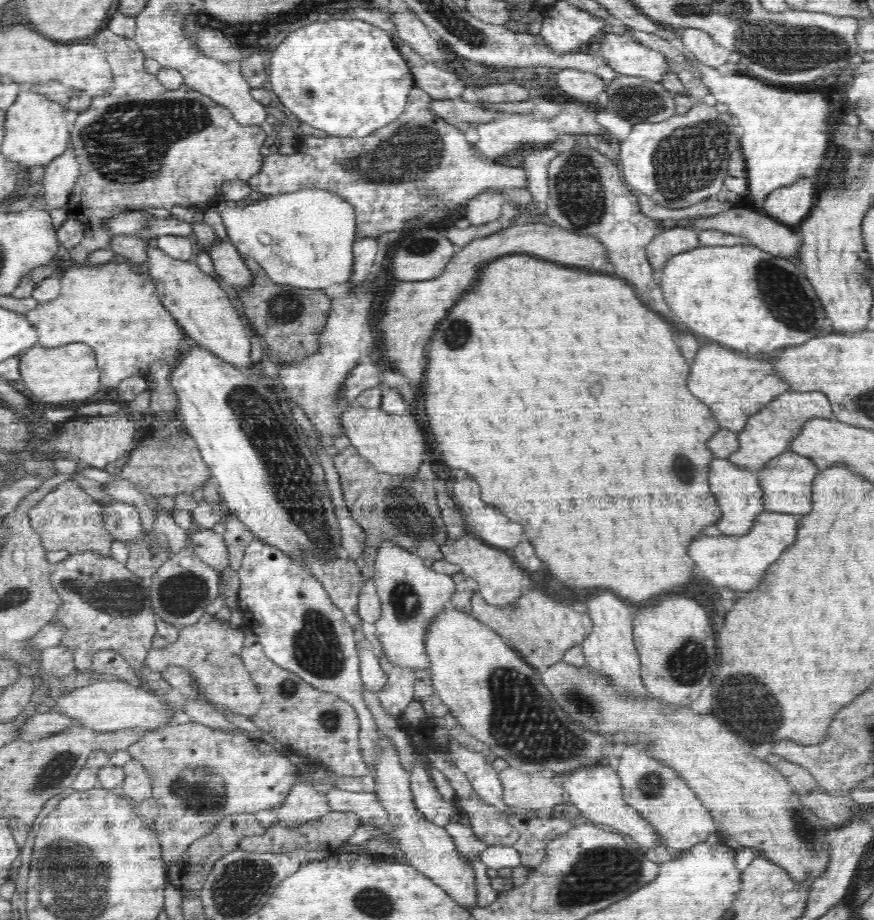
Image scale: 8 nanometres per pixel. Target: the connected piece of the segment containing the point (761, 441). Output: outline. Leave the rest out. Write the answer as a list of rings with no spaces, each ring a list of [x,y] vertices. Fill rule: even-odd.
[[[785,392],[749,417],[745,428],[737,432],[738,450],[730,454],[727,459],[735,466],[760,470],[769,460],[788,450],[789,440],[801,431],[806,421],[813,418],[830,419],[833,418],[832,414],[831,402],[823,392]]]

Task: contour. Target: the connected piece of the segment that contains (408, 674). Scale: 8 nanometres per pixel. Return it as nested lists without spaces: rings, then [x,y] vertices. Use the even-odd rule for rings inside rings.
[[[386,655],[379,656],[379,663],[387,676],[386,684],[378,691],[377,697],[384,711],[390,716],[400,718],[401,712],[408,706],[414,694],[414,670],[394,666],[386,659]]]

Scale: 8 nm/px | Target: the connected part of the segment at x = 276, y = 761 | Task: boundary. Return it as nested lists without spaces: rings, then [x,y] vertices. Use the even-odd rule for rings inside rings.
[[[194,721],[179,725],[168,724],[146,732],[127,752],[147,770],[152,785],[151,798],[157,801],[159,809],[159,815],[152,823],[153,830],[157,834],[165,864],[180,860],[190,844],[210,834],[226,815],[278,808],[300,776],[290,757],[278,753],[265,741],[253,739],[247,733],[213,729]]]

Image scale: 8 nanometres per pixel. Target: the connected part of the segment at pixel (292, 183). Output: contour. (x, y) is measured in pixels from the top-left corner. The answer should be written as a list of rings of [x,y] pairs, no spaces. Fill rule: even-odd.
[[[414,86],[410,90],[406,108],[388,126],[376,130],[373,134],[362,138],[332,137],[326,138],[303,136],[302,147],[295,149],[293,154],[281,154],[273,151],[272,155],[264,157],[258,174],[251,176],[247,183],[260,194],[277,195],[304,188],[318,188],[347,200],[356,213],[356,238],[380,238],[384,232],[389,234],[403,231],[408,220],[413,220],[411,229],[420,229],[416,219],[433,215],[443,216],[446,208],[455,208],[457,205],[471,201],[485,190],[498,190],[511,193],[518,188],[527,188],[527,180],[523,167],[506,166],[490,161],[478,149],[472,147],[465,134],[454,126],[434,114],[430,109],[431,96],[421,88]]]

